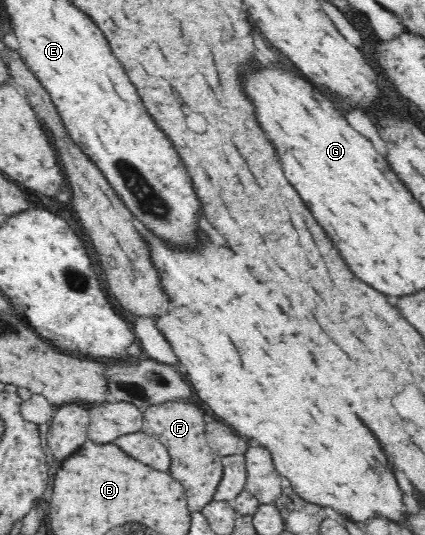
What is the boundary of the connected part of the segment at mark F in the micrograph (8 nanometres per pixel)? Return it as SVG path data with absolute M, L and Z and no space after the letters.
M166 401L160 405L150 405L143 411L144 427L142 431L148 435L156 435L172 455L172 477L178 479L186 489L187 508L190 512L201 509L213 500L213 495L222 479L223 463L206 441L206 423L204 411L194 407L192 403L182 401Z

